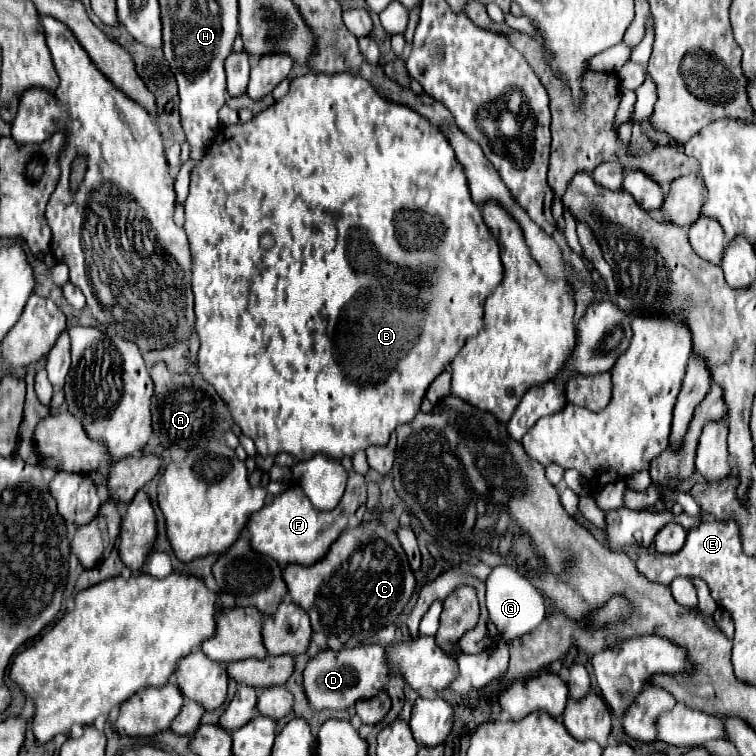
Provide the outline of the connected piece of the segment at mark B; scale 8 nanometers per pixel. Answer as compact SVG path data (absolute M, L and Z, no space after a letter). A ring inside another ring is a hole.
M348 72L298 76L290 82L290 92L282 100L256 114L250 122L220 128L206 156L190 174L190 194L184 208L200 336L198 368L204 380L224 398L236 424L254 440L260 454L288 452L298 460L308 460L322 452L340 460L372 444L386 444L396 426L416 416L434 376L450 364L468 338L480 332L486 298L504 276L498 242L484 224L480 208L470 200L466 174L462 174L462 164L458 164L446 136L412 108L382 100L368 80ZM262 236L270 236L274 246L264 250L260 246Z

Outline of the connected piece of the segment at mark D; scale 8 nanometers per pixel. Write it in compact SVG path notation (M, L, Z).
M356 646L342 650L324 650L312 658L304 670L304 690L314 710L346 710L358 700L366 700L384 688L386 652L382 646Z

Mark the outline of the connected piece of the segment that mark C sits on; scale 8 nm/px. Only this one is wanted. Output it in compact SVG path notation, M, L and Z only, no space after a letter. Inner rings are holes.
M378 520L344 530L340 538L330 546L330 552L312 566L288 564L284 568L284 582L292 594L292 600L310 614L314 632L326 634L328 638L336 638L344 646L362 644L376 636L382 628L392 624L400 616L416 588L414 572L408 564L408 558L400 546L396 532L384 528Z

